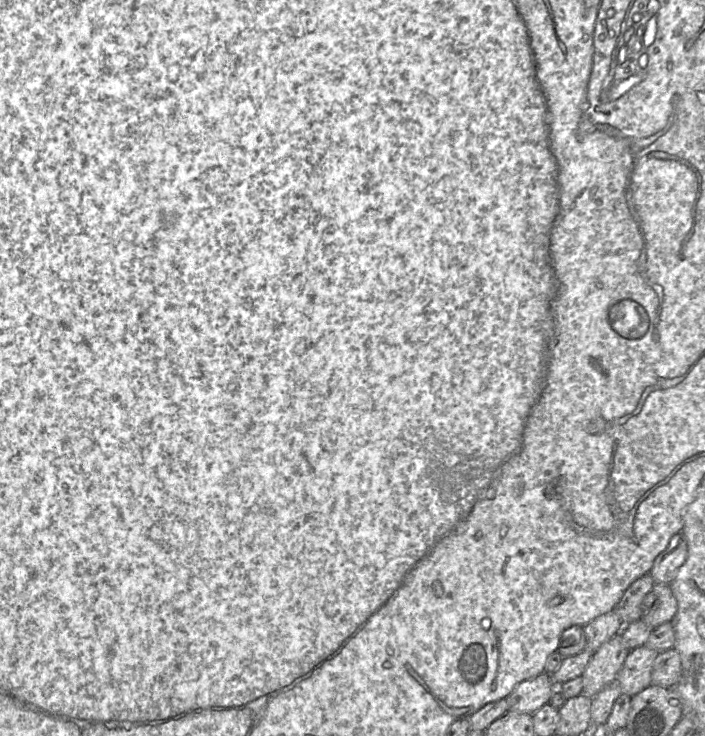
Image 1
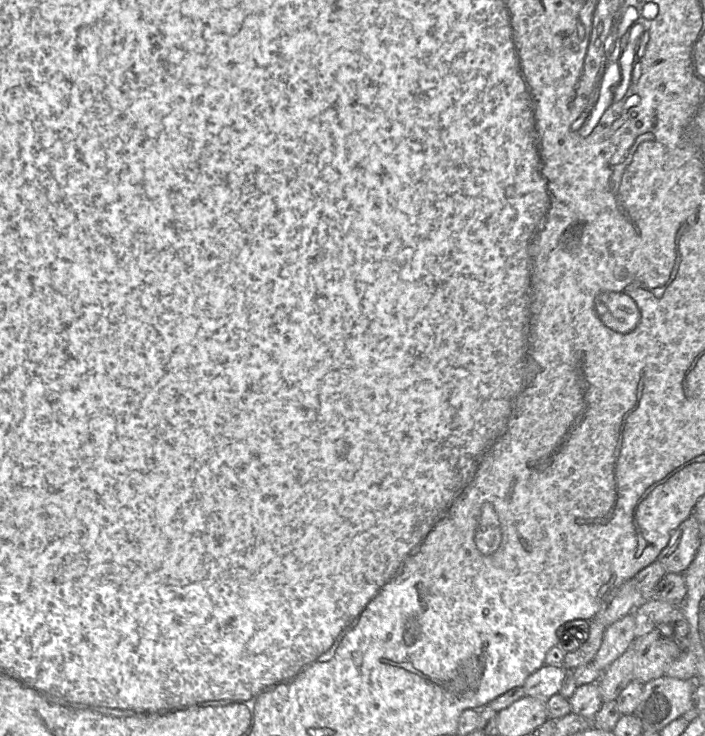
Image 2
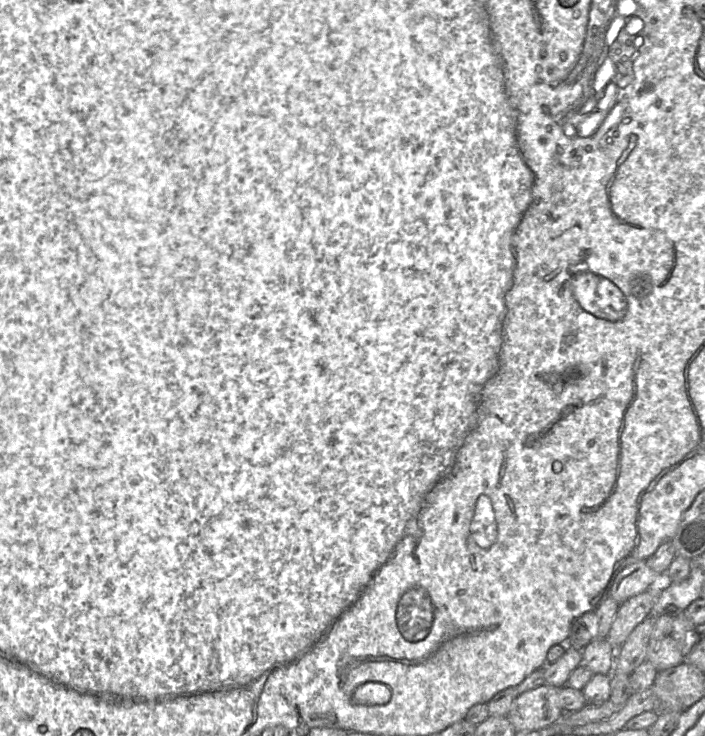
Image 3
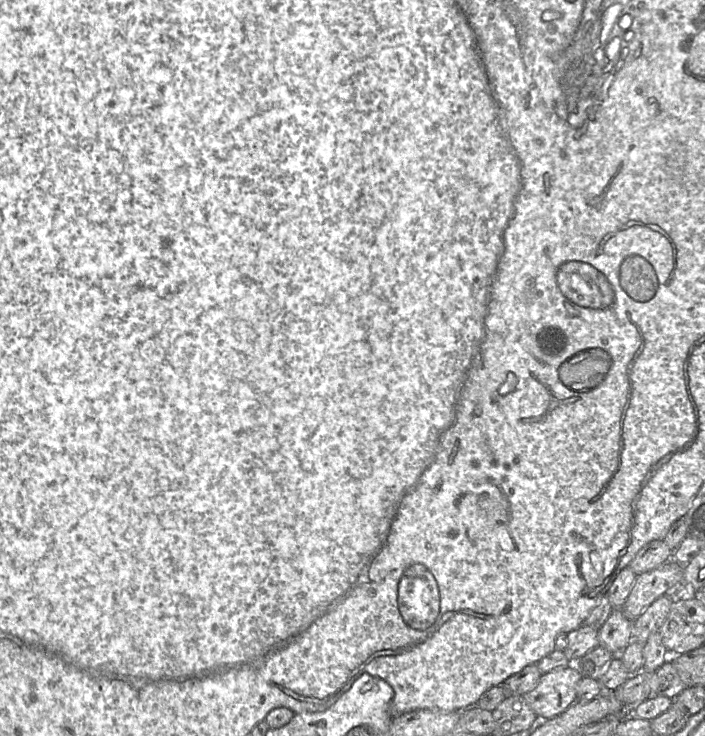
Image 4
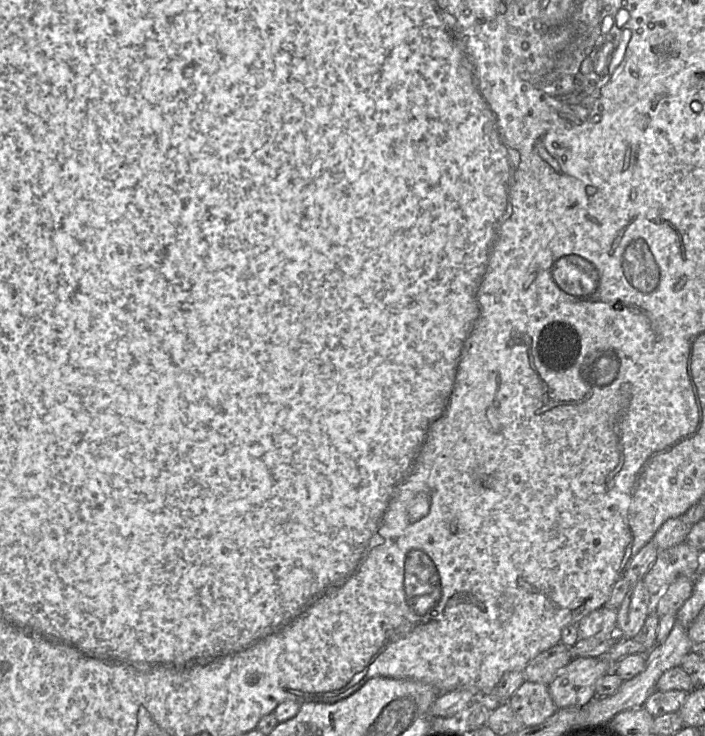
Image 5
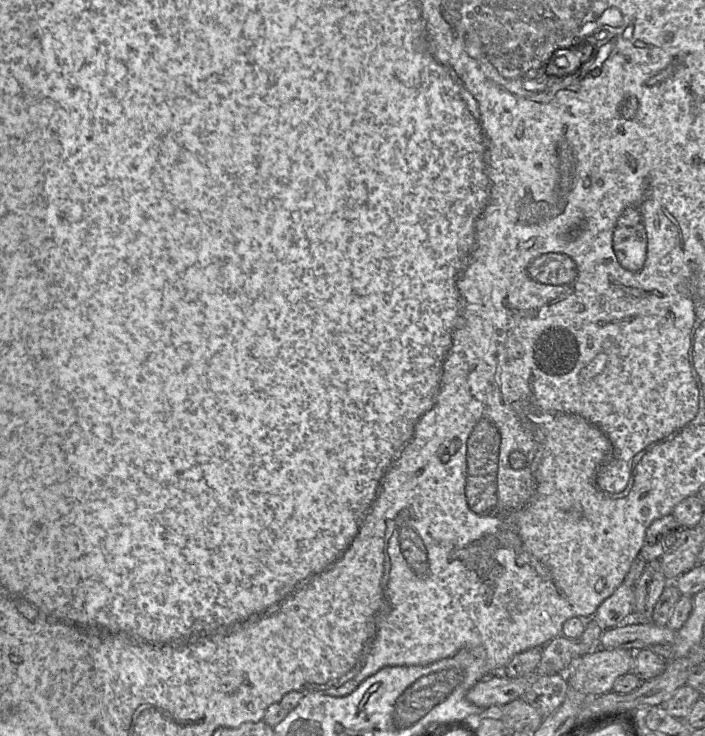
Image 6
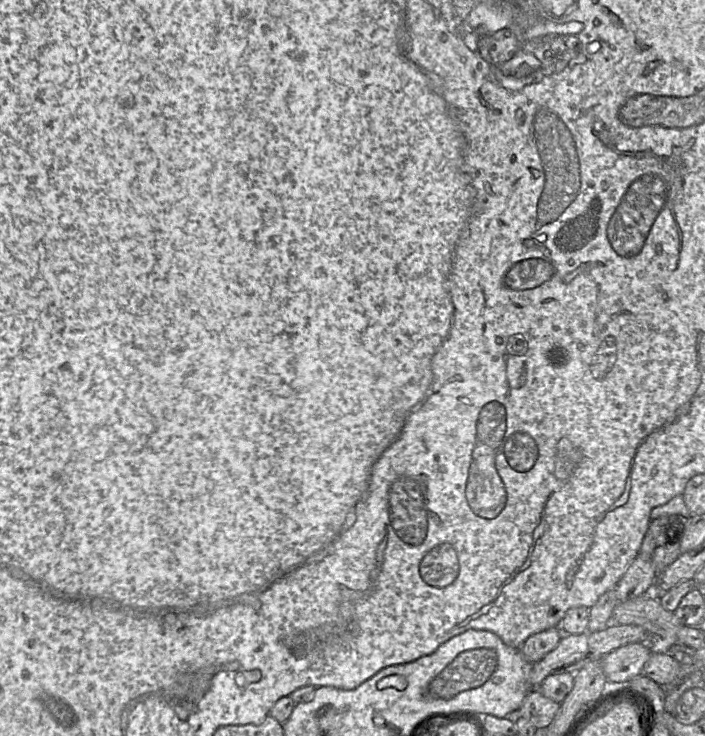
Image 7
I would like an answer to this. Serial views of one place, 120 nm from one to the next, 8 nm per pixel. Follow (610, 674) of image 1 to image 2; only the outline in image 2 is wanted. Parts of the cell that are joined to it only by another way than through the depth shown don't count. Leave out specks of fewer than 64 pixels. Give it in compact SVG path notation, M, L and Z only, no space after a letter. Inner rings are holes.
M629 613L605 629L600 648L592 663L604 672L632 644L635 636L635 618Z

